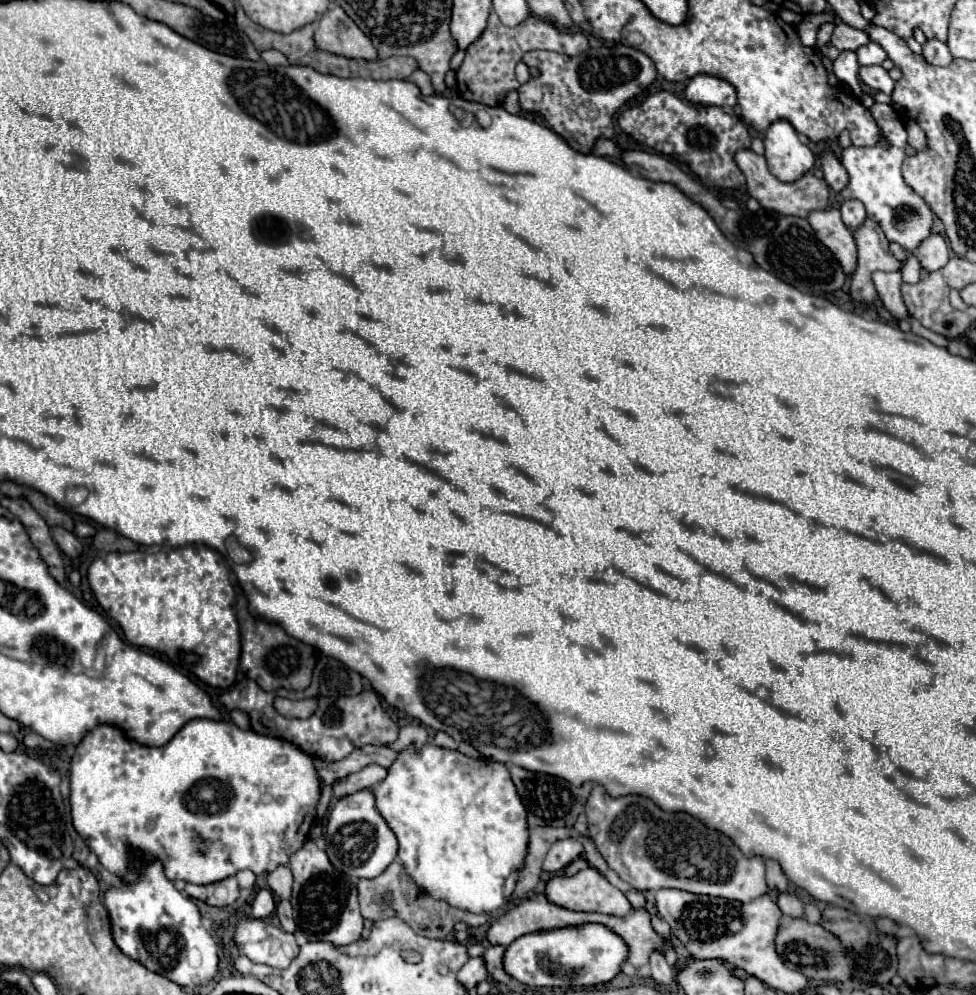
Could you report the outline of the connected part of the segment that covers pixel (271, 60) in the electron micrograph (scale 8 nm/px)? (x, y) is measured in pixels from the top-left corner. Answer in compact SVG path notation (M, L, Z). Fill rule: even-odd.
M262 51L260 57L262 57L268 65L288 65L288 59L286 59L280 51Z

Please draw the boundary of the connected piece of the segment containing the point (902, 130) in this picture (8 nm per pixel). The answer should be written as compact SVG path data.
M874 103L870 107L874 119L878 121L884 139L892 141L892 147L886 149L884 145L876 147L848 147L842 151L842 165L850 175L848 187L842 191L844 199L858 199L864 203L868 219L876 221L884 231L890 243L898 243L906 251L916 251L916 247L928 239L934 225L934 213L928 203L906 185L902 179L902 161L906 157L906 127L900 121L898 113L892 105Z

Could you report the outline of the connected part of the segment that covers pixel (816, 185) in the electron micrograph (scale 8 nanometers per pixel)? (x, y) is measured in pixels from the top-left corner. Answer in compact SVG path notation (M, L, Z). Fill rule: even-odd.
M744 149L744 151L738 151L734 155L736 159L736 165L740 167L740 171L744 173L746 177L746 187L748 187L748 193L764 207L764 209L770 209L770 211L776 211L780 215L796 215L796 217L806 217L812 209L828 209L830 207L830 189L828 189L828 183L824 179L818 179L814 177L812 173L806 173L802 175L798 181L794 183L782 183L778 181L768 165L766 165L766 159L756 155L754 151L750 149Z

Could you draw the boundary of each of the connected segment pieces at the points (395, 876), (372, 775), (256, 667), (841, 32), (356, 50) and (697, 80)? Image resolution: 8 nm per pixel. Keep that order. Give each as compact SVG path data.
M396 859L382 875L374 879L360 879L358 883L358 899L360 899L360 911L364 919L386 919L386 917L400 917L404 923L408 923L418 935L432 937L432 939L446 939L448 933L452 933L452 927L456 921L466 921L470 927L480 927L488 921L490 913L486 915L472 915L470 911L460 911L458 907L448 907L444 899L430 899L430 895L422 893L416 883L412 883L410 875L404 871L404 865L400 859Z
M368 765L368 767L360 769L360 771L356 771L356 773L348 775L348 777L344 777L344 779L336 781L334 783L334 795L336 797L346 797L346 795L356 793L360 789L370 789L376 783L380 783L386 775L388 775L388 771L384 767Z
M242 595L236 599L236 611L240 613L240 623L242 623L242 629L240 629L240 633L242 633L240 669L248 677L252 677L264 691L276 691L280 687L304 691L312 679L312 669L316 665L316 649L286 635L278 625L270 625L260 619L254 619L248 613L248 601Z
M836 23L836 29L832 33L832 45L838 49L838 51L856 51L858 47L866 45L870 41L870 35L862 29L856 29L856 27L850 27L848 23Z
M336 5L316 23L316 45L334 55L352 59L376 59L372 41L358 29L358 25Z
M712 75L692 77L684 89L684 97L694 105L736 105L736 89L728 81Z

